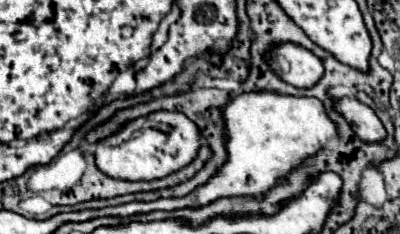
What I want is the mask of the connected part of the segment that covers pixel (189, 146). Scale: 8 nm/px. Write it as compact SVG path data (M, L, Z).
M152 112L144 118L132 120L118 134L98 142L96 166L110 178L120 180L156 180L188 166L200 150L200 128L182 112Z

